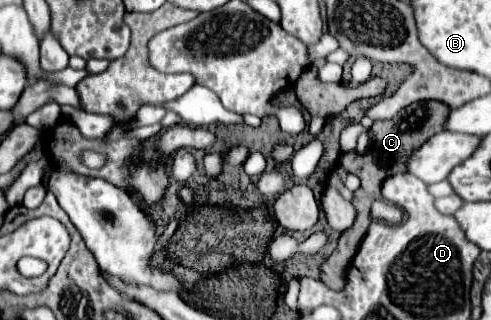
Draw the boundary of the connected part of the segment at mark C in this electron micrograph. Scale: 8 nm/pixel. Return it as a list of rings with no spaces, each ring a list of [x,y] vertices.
[[[424,100],[424,102],[414,102],[408,108],[404,108],[396,118],[390,120],[378,120],[372,124],[370,128],[370,148],[364,156],[360,154],[342,154],[340,156],[340,166],[346,168],[348,172],[356,174],[362,184],[360,190],[354,192],[354,206],[358,210],[356,222],[360,222],[362,226],[370,224],[370,206],[374,200],[382,198],[380,188],[382,182],[388,176],[394,174],[402,174],[408,170],[408,160],[410,156],[434,134],[442,132],[446,128],[446,118],[450,114],[450,108],[438,100]]]

